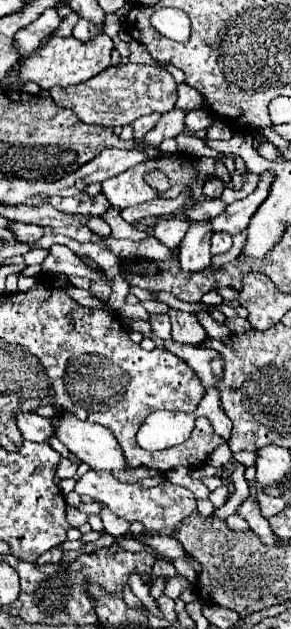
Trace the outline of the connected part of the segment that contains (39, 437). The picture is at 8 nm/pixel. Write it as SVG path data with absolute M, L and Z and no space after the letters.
M18 414L18 428L22 430L24 440L32 442L46 442L54 436L54 422L34 414Z

